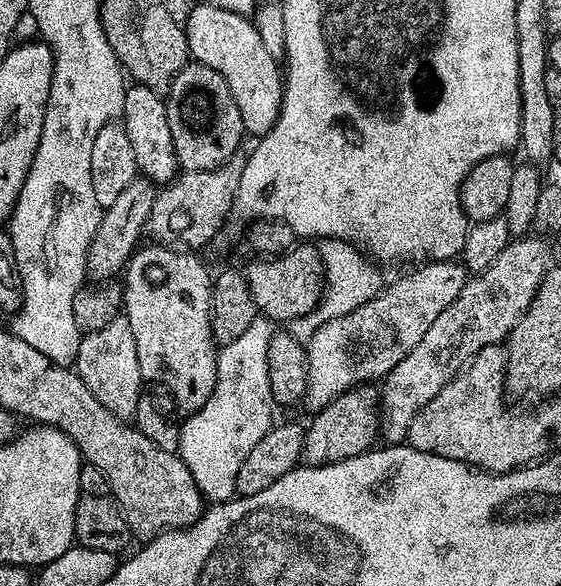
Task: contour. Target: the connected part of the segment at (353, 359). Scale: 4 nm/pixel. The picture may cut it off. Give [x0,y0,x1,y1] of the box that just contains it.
[304,260,468,413]

